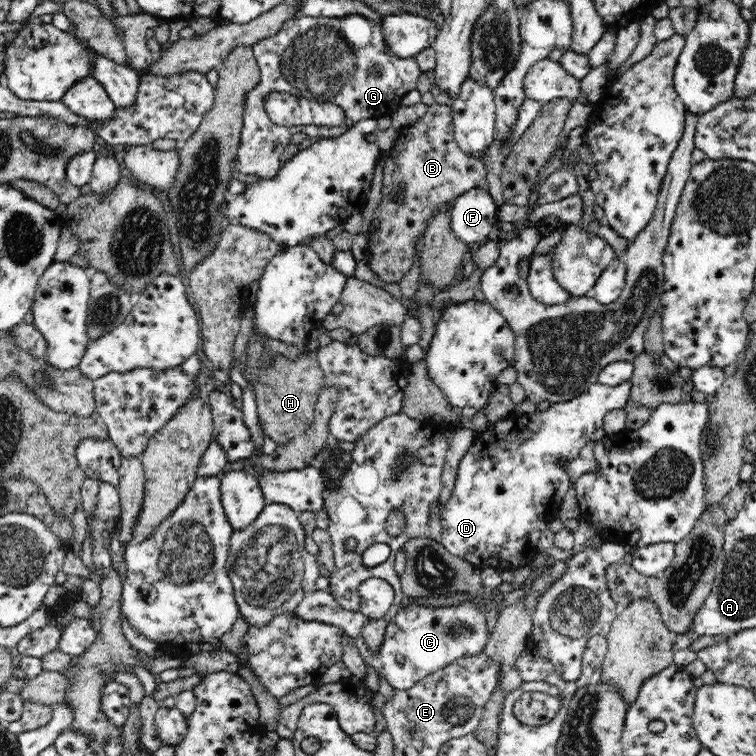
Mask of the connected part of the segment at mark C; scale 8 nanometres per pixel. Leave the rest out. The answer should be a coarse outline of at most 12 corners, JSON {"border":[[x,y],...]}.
{"border":[[413,604],[378,650],[356,646],[372,676],[408,690],[480,652],[487,610]]}

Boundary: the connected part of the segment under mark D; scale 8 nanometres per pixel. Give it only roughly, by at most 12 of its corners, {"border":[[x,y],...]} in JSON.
{"border":[[630,380],[489,421],[461,456],[441,546],[529,566],[564,465]]}

